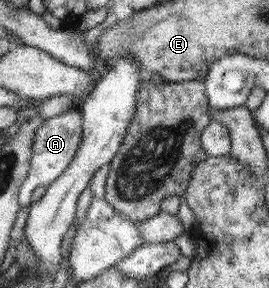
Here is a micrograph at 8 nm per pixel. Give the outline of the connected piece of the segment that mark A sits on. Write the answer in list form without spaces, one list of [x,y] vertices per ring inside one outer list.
[[[79,107],[71,109],[56,117],[45,120],[44,124],[35,130],[32,144],[31,166],[26,179],[19,191],[19,207],[29,207],[33,191],[39,185],[47,187],[68,167],[74,159],[82,137],[82,114]]]

